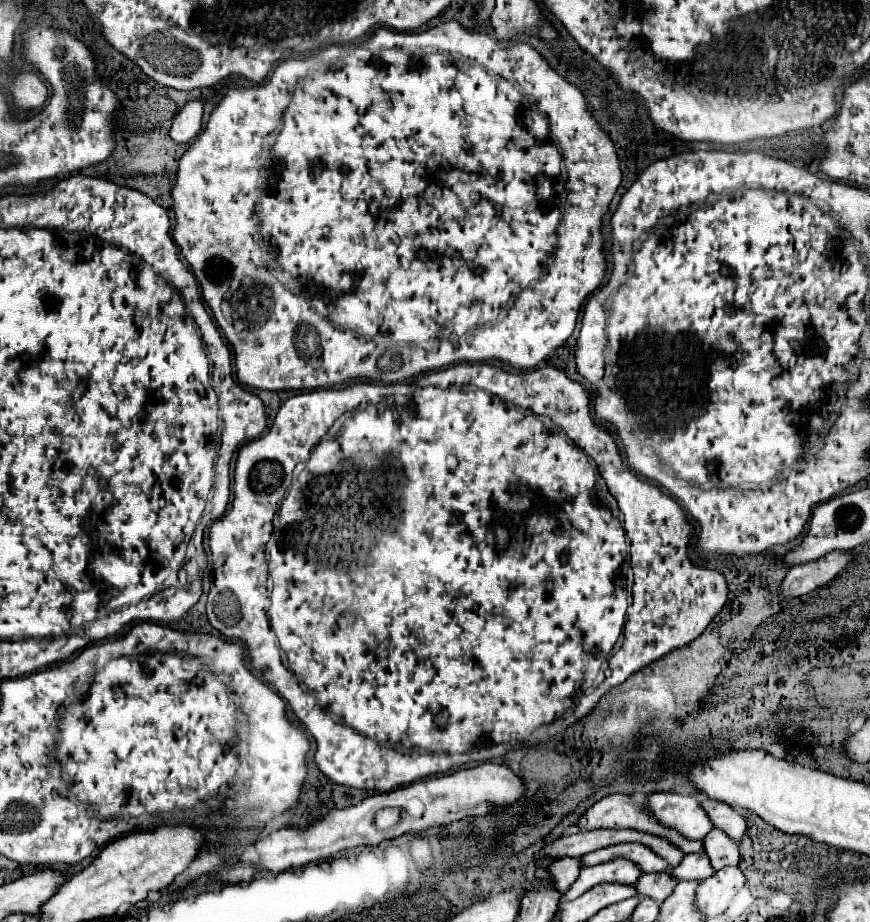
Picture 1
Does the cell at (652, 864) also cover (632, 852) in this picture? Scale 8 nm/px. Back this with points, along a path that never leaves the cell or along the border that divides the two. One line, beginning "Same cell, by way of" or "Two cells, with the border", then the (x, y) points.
Same cell, by way of (642, 859)

